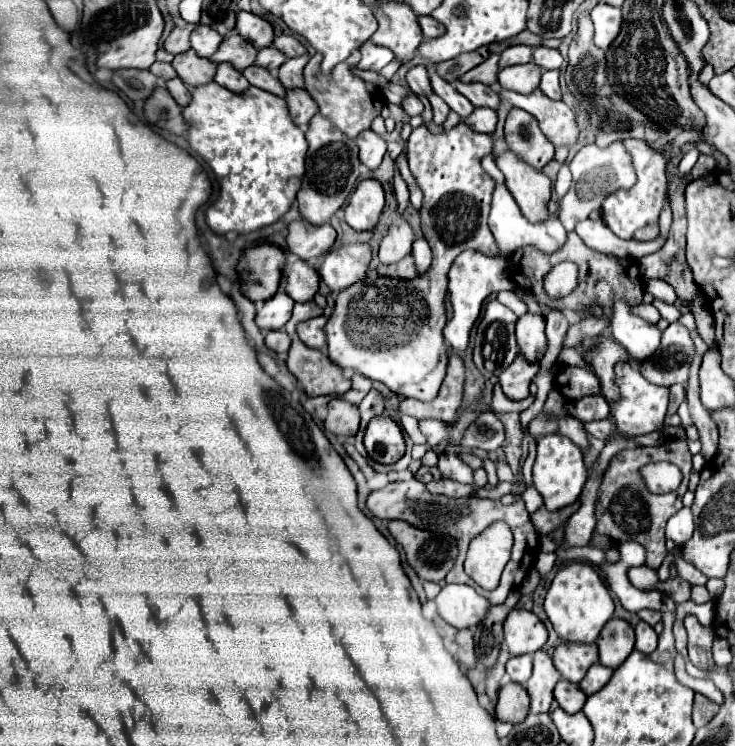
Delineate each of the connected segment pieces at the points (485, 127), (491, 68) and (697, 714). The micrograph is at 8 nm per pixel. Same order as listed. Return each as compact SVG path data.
M475 109L465 123L477 133L493 133L497 125L497 113L493 109Z
M489 55L487 61L477 65L475 69L467 71L461 81L463 83L485 83L485 85L495 85L497 83L497 73L499 73L499 55Z
M697 693L695 695L695 703L693 703L693 725L695 727L707 725L715 717L717 709L719 709L719 705L715 701L711 701L705 695Z

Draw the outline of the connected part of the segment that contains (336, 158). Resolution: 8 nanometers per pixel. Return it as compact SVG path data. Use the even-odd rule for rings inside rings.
M315 115L309 123L309 131L305 133L309 151L305 157L305 177L303 185L297 193L297 203L303 219L307 219L313 225L329 223L333 213L345 203L349 197L357 177L359 177L359 157L357 157L357 145L355 145L355 167L353 167L353 143L349 137L345 137L339 129L331 125L323 115Z

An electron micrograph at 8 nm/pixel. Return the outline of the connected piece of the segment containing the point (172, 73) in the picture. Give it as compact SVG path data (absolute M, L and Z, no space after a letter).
M155 61L155 65L151 67L151 73L157 75L161 81L169 81L169 79L177 77L177 71L173 69L173 65L171 63L161 63L161 61Z

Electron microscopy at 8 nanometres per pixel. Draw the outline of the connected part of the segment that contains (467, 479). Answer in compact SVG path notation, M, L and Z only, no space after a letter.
M447 453L439 457L439 469L443 473L443 477L453 479L457 483L469 483L475 487L473 483L473 469L469 469L469 465L465 465L455 453Z

